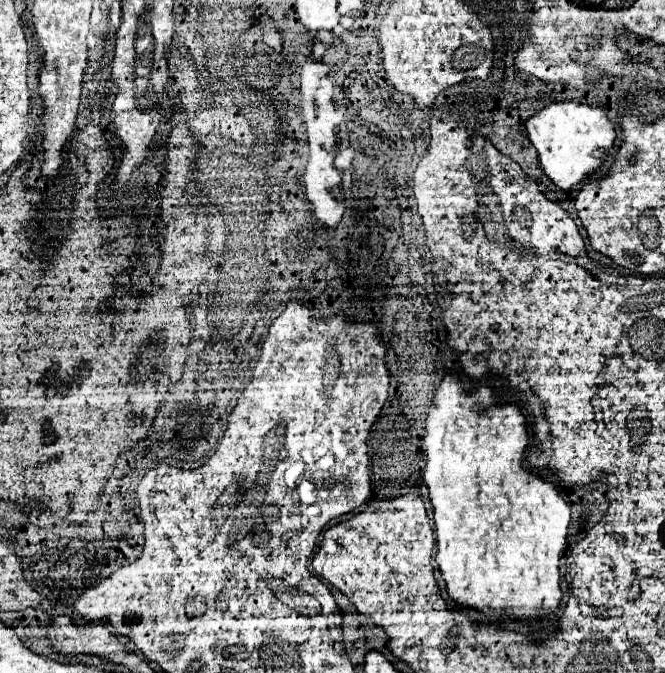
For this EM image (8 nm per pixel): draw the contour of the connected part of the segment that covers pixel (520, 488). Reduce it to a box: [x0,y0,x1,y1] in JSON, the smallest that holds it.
[423,375,569,621]

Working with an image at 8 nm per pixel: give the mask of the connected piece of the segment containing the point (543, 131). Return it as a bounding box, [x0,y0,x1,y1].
[525,101,617,193]

